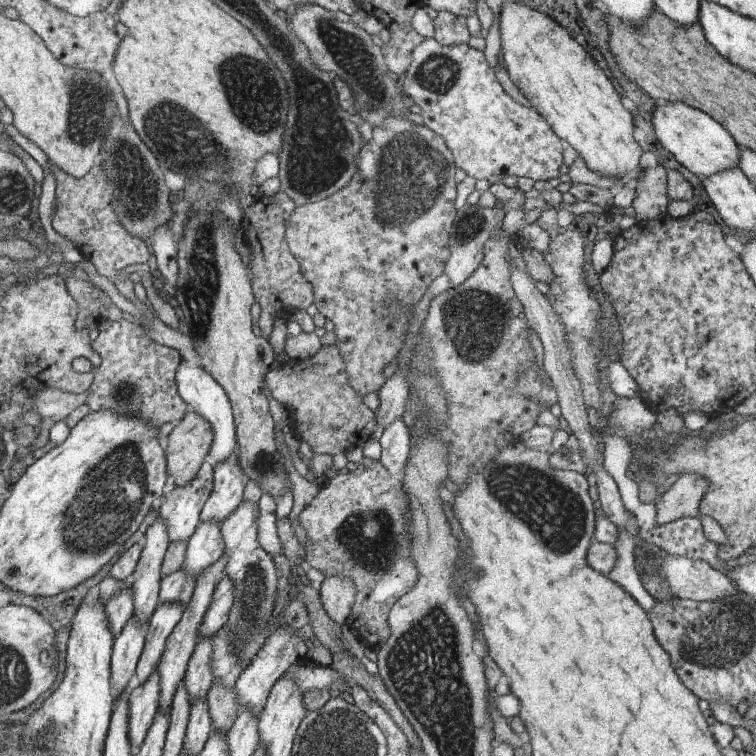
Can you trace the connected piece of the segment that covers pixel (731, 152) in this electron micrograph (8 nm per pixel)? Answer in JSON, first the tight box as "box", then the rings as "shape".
{"box":[651,100,740,178],"shape":[[[668,100],[656,102],[651,121],[654,125],[654,132],[660,144],[676,160],[694,172],[696,176],[704,178],[714,176],[722,170],[730,170],[738,166],[740,158],[740,147],[730,136],[730,133],[714,118],[708,116],[702,110],[688,106],[684,102],[668,102]]]}

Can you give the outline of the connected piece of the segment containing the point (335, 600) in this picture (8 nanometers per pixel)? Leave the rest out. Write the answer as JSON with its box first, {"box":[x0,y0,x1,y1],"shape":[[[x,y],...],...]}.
{"box":[320,576,356,625],"shape":[[[328,576],[321,583],[320,600],[335,624],[346,625],[352,605],[356,600],[356,584],[352,578],[342,576]]]}

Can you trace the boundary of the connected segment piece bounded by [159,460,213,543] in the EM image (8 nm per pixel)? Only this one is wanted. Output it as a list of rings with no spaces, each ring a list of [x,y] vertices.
[[[205,460],[197,475],[186,486],[178,486],[172,490],[170,496],[162,503],[159,516],[162,516],[162,520],[164,520],[166,528],[168,528],[168,540],[170,543],[176,542],[176,540],[184,542],[194,534],[200,522],[200,512],[202,512],[202,507],[212,492],[212,487],[213,467]]]

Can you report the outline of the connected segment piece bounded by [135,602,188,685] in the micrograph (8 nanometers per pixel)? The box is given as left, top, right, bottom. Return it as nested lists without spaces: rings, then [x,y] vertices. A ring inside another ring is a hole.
[[[176,602],[176,604],[160,604],[154,612],[154,616],[149,618],[149,629],[146,633],[144,648],[142,649],[136,674],[140,684],[144,684],[148,680],[148,676],[156,670],[159,660],[164,654],[165,644],[174,627],[184,612],[186,612],[188,604],[184,602]]]

